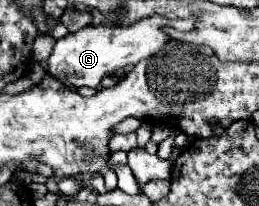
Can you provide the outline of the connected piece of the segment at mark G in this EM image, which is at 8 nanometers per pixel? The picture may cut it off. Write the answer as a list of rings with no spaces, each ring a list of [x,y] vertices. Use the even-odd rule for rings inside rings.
[[[148,16],[132,26],[116,26],[116,24],[100,24],[100,26],[86,26],[74,34],[68,34],[56,40],[54,50],[48,58],[48,74],[62,82],[64,86],[92,86],[96,88],[104,76],[114,74],[120,68],[130,64],[138,64],[140,60],[156,54],[170,38],[162,32],[162,26],[172,26],[176,30],[192,30],[194,18],[186,20],[168,20],[164,16]]]

